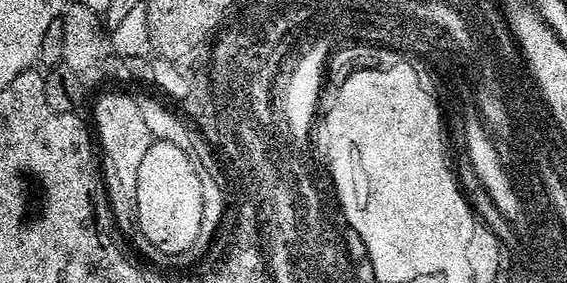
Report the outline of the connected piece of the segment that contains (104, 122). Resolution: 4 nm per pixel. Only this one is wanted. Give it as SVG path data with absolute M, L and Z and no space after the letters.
M122 92L104 93L94 104L94 124L96 140L100 145L102 178L106 181L106 197L114 220L123 237L131 245L145 245L144 234L138 228L136 177L138 177L140 162L144 159L144 154L148 154L148 146L152 142L152 137L148 125L144 122L144 117L140 115L138 100L135 97L125 96Z

